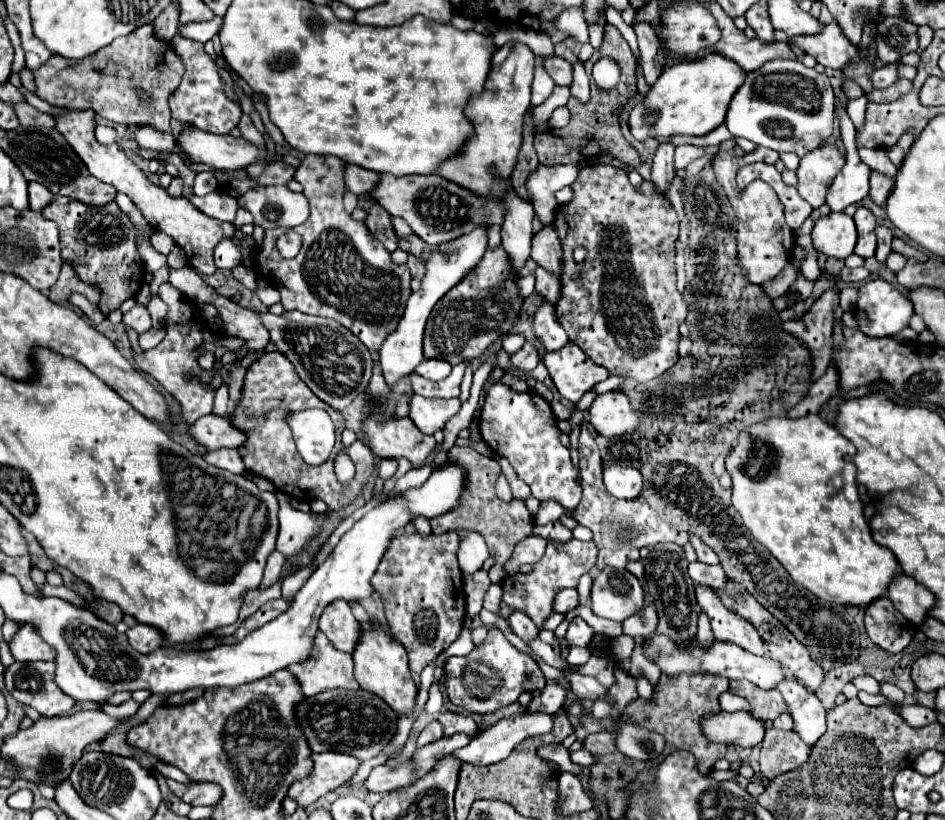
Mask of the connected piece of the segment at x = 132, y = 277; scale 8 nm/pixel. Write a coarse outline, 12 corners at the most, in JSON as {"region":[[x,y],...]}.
{"region":[[57,196],[63,262],[103,316],[139,292],[139,230],[117,206]]}

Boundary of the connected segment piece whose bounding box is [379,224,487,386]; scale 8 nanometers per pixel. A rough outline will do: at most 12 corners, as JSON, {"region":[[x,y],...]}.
{"region":[[481,224],[425,260],[419,290],[379,350],[389,386],[423,360],[433,306],[479,264]]}

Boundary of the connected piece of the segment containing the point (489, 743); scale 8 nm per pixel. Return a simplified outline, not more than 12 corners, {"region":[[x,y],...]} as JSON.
{"region":[[553,716],[499,720],[469,746],[455,750],[463,764],[505,760],[529,736],[551,730]]}

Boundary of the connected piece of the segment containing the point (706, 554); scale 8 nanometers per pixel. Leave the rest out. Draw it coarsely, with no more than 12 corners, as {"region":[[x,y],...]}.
{"region":[[689,534],[689,544],[695,548],[699,562],[719,564],[707,544],[695,534]]}

